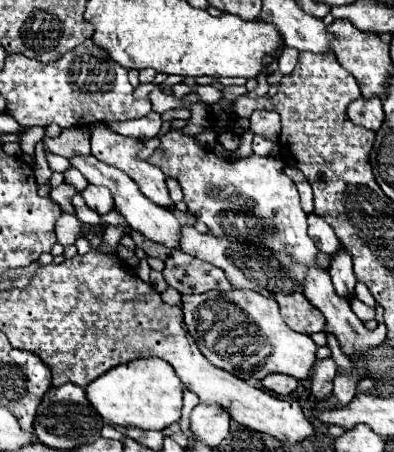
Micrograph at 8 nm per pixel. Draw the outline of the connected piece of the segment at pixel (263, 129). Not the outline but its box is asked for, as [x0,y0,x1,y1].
[250,111,280,141]

